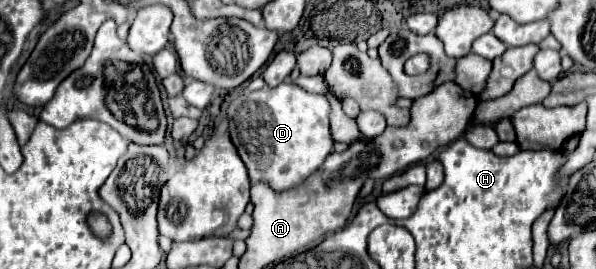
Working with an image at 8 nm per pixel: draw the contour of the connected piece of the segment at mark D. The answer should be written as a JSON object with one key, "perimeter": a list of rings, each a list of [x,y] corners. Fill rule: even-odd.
{"perimeter":[[[293,82],[275,88],[265,86],[233,100],[227,108],[229,136],[249,170],[251,182],[269,180],[275,190],[287,190],[311,176],[333,148],[329,112],[331,104],[325,94],[309,94]]]}

